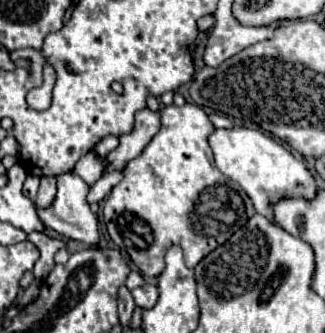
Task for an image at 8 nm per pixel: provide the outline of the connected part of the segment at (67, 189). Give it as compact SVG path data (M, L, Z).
M74 171L62 173L56 179L58 179L58 197L54 197L50 207L36 207L40 221L64 237L70 237L70 239L96 247L98 245L98 217L90 211L90 205L86 203L88 185Z

